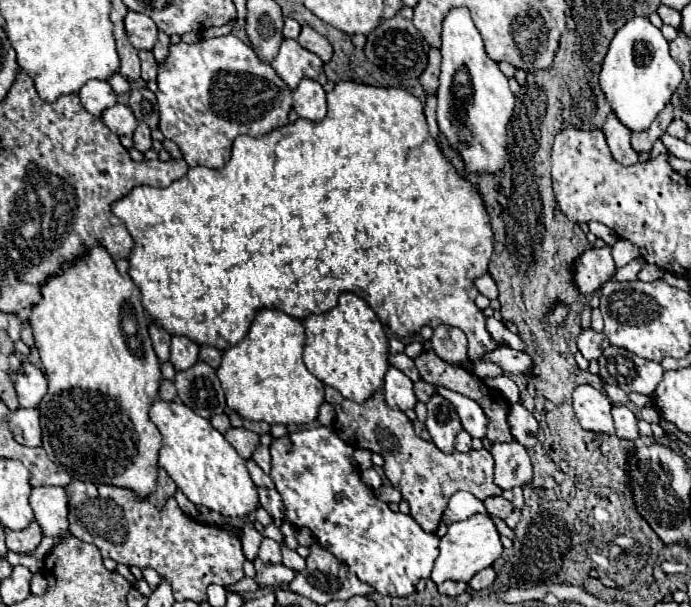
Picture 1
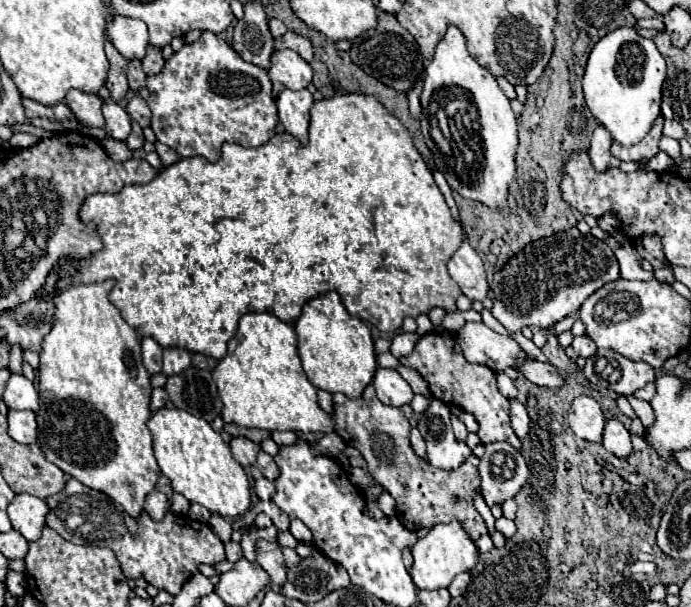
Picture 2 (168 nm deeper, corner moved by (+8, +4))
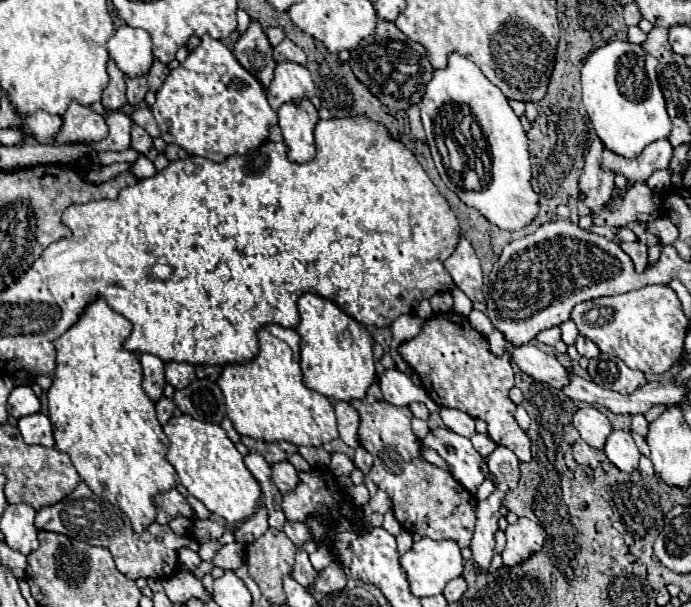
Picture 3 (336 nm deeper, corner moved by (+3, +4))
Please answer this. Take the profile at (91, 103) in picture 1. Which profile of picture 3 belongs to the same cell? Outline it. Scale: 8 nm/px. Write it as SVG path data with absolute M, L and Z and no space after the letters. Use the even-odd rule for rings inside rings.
M74 101L64 113L64 125L54 143L76 143L76 141L100 141L108 133L104 117L86 105Z

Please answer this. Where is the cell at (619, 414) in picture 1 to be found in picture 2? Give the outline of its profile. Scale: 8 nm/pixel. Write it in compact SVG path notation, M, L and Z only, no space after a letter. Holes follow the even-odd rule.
M609 419L605 423L605 433L603 433L603 447L613 453L615 457L629 457L633 453L631 447L631 435L623 427L621 421Z

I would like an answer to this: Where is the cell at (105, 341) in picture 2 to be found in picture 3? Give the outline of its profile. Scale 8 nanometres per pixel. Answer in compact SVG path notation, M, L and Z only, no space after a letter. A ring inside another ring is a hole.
M96 297L84 307L80 319L54 341L56 369L52 387L48 389L48 417L54 425L56 449L70 455L72 465L76 467L82 481L92 489L92 493L120 507L130 517L134 531L142 533L156 519L152 497L176 485L176 471L166 461L166 435L156 419L154 401L142 387L144 375L138 355L124 347L124 341L130 337L130 333L132 323L110 309L104 297Z

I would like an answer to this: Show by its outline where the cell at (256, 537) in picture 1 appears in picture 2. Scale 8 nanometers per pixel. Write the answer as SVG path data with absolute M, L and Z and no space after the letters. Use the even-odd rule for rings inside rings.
M235 541L225 543L225 557L227 557L227 561L235 563L235 561L241 559L241 555L243 555L243 551L241 551L241 545L239 543L235 543Z

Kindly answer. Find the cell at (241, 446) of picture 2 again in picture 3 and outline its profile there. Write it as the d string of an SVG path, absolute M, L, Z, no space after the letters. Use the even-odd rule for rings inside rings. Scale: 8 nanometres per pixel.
M250 451L246 457L244 457L244 463L246 467L250 469L250 473L260 481L260 485L268 487L270 485L270 465L266 463L266 459L254 451Z

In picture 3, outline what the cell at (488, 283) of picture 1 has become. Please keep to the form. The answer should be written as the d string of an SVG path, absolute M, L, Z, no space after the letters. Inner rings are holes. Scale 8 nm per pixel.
M464 235L460 237L456 251L446 259L444 267L452 275L456 287L462 289L472 301L480 301L480 303L486 301L484 293L482 293L482 285L484 285L482 267L474 253L474 247L470 245L470 241Z

